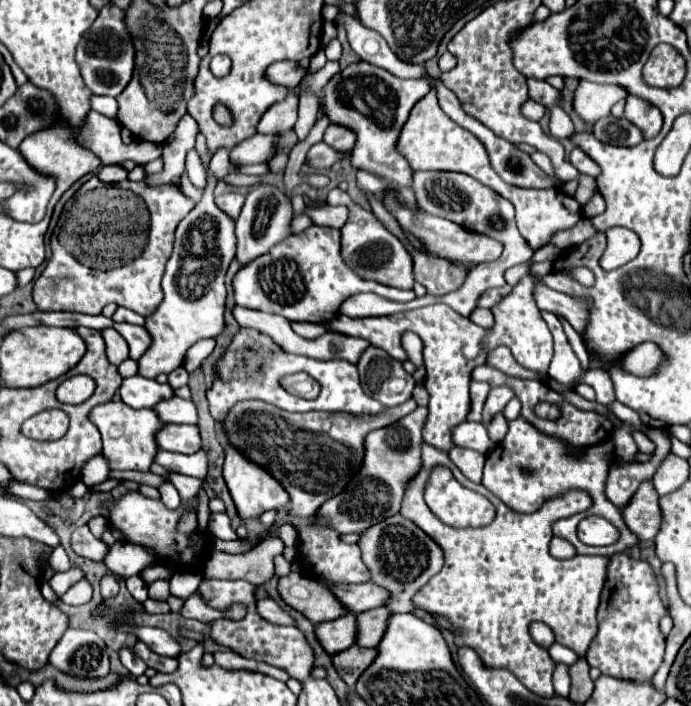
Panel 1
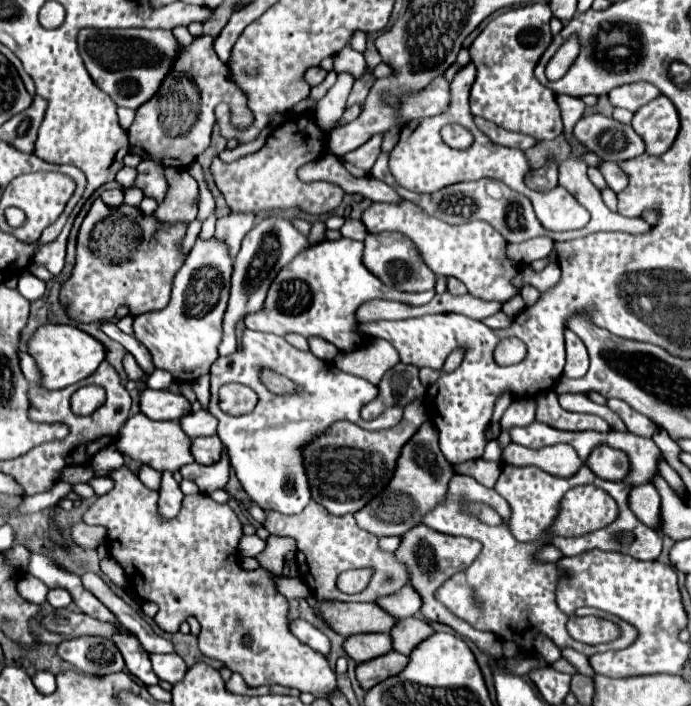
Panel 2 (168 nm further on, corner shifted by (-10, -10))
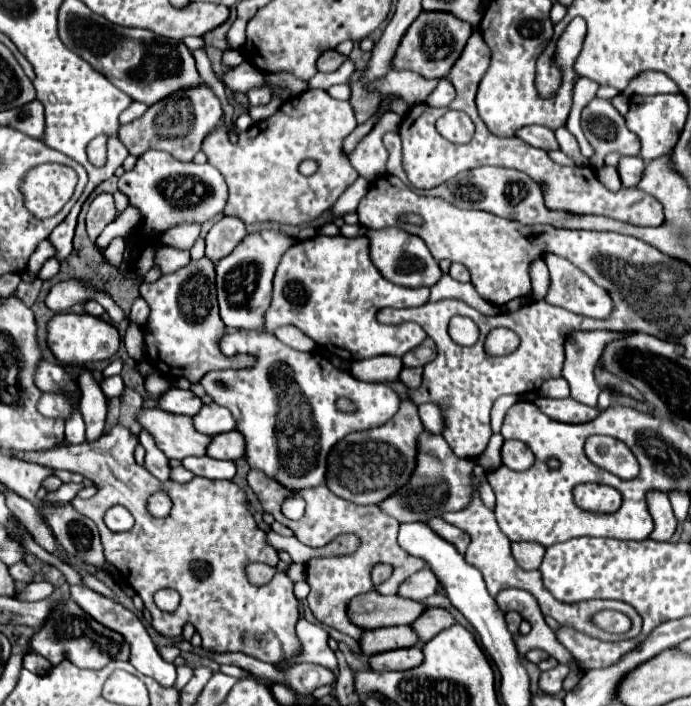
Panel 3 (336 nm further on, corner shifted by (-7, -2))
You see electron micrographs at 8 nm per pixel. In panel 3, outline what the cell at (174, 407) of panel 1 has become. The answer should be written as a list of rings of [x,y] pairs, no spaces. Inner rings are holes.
[[[205,404],[201,410],[193,416],[193,424],[197,432],[203,432],[207,436],[231,432],[235,428],[233,416],[227,408],[221,408],[217,404]]]

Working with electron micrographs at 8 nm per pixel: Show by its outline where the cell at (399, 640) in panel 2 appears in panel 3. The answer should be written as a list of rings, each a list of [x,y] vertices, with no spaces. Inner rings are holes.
[[[425,608],[423,614],[411,624],[411,628],[419,636],[419,644],[425,644],[435,634],[439,634],[441,630],[445,630],[453,624],[455,624],[455,620],[447,610],[443,610],[443,608]]]

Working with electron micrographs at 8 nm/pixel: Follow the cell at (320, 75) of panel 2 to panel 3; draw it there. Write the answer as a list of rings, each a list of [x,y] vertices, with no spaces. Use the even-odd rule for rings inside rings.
[[[327,50],[327,52],[323,52],[323,54],[319,56],[319,60],[317,60],[317,70],[319,70],[319,72],[333,72],[333,70],[337,70],[337,68],[341,66],[343,60],[345,60],[345,56],[337,54],[335,50]]]

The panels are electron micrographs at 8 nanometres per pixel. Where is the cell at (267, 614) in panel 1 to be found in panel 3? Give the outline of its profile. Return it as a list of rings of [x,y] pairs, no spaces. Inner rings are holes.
[[[301,618],[297,622],[297,636],[303,644],[299,658],[295,658],[291,662],[283,662],[281,666],[293,664],[293,662],[313,662],[313,664],[321,664],[321,666],[327,666],[333,672],[337,672],[335,654],[327,644],[327,632],[319,624],[311,624],[305,618]]]

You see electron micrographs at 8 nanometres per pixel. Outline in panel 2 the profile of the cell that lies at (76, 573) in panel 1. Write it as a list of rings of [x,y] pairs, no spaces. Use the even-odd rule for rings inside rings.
[[[52,588],[48,590],[48,598],[46,598],[54,608],[66,608],[72,600],[70,600],[70,594],[64,590],[64,588]]]

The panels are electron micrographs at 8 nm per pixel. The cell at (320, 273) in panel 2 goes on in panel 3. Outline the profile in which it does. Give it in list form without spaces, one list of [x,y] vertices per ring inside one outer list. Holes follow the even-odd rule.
[[[317,234],[309,240],[295,242],[281,258],[275,280],[273,280],[273,300],[269,310],[265,312],[265,330],[275,332],[279,326],[291,324],[297,326],[301,332],[305,332],[309,338],[313,338],[319,346],[327,348],[329,352],[337,354],[343,360],[361,360],[369,356],[379,354],[395,354],[401,356],[407,350],[419,346],[425,340],[425,332],[417,324],[405,324],[405,326],[383,326],[375,320],[375,314],[385,308],[409,308],[409,306],[421,306],[427,302],[429,288],[405,288],[397,286],[389,280],[385,280],[379,270],[371,264],[369,258],[369,240],[365,236],[357,238],[345,238],[345,236],[323,236]]]

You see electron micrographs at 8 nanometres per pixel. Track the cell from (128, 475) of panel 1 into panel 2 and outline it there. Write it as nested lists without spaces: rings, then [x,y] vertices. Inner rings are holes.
[[[95,476],[88,482],[88,484],[93,488],[97,496],[106,494],[106,492],[109,492],[114,486],[114,483],[109,478]]]

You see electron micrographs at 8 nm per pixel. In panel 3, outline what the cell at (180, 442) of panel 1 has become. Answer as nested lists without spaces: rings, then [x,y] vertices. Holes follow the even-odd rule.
[[[223,432],[211,438],[207,456],[219,460],[237,460],[243,456],[243,436],[237,432]]]

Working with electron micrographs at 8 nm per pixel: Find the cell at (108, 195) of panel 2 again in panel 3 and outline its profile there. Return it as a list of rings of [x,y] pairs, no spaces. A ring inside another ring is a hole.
[[[97,194],[95,200],[91,202],[89,206],[89,212],[87,212],[87,232],[89,232],[89,238],[95,240],[103,228],[113,222],[117,216],[117,208],[115,208],[115,200],[113,200],[113,194]]]

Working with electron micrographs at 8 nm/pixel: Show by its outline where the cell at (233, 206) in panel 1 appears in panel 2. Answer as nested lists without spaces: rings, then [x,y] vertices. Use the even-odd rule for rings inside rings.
[[[228,214],[216,222],[216,238],[224,242],[230,250],[230,258],[234,258],[240,250],[242,238],[248,234],[248,230],[254,226],[252,214]]]

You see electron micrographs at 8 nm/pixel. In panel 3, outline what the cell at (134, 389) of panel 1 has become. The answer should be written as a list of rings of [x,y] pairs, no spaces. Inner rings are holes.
[[[171,388],[167,390],[167,394],[161,394],[161,398],[157,398],[157,408],[173,414],[195,416],[197,410],[201,408],[201,400],[191,390]]]

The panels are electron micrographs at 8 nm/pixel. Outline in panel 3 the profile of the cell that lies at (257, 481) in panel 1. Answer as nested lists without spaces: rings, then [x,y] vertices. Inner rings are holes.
[[[237,330],[225,334],[219,342],[219,348],[225,356],[235,354],[255,354],[257,364],[251,370],[213,370],[207,372],[199,384],[211,396],[211,400],[219,406],[225,406],[235,416],[235,430],[245,438],[245,460],[249,468],[261,470],[267,478],[279,482],[287,490],[287,498],[283,500],[283,514],[291,520],[299,520],[305,510],[305,502],[301,502],[301,492],[323,484],[325,478],[325,462],[331,444],[339,442],[343,436],[355,430],[369,430],[385,424],[399,410],[399,394],[387,384],[371,384],[357,380],[347,370],[333,366],[333,362],[321,352],[299,352],[291,350],[275,334],[263,330]],[[215,382],[223,382],[225,388],[219,388]],[[345,398],[355,404],[353,412],[341,412],[337,408],[337,400]]]

